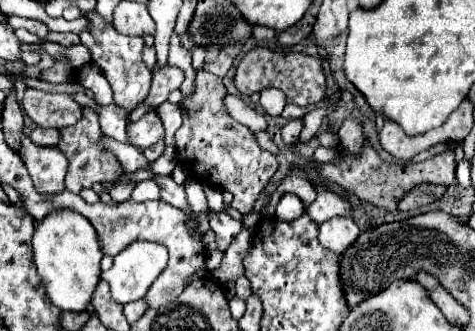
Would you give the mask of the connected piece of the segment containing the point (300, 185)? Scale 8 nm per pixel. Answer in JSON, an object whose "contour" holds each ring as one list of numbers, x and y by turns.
{"contour":[[294,162,292,173,289,173,278,186,277,192,296,194,303,202,305,209,316,199,316,192,303,173,302,166]]}

